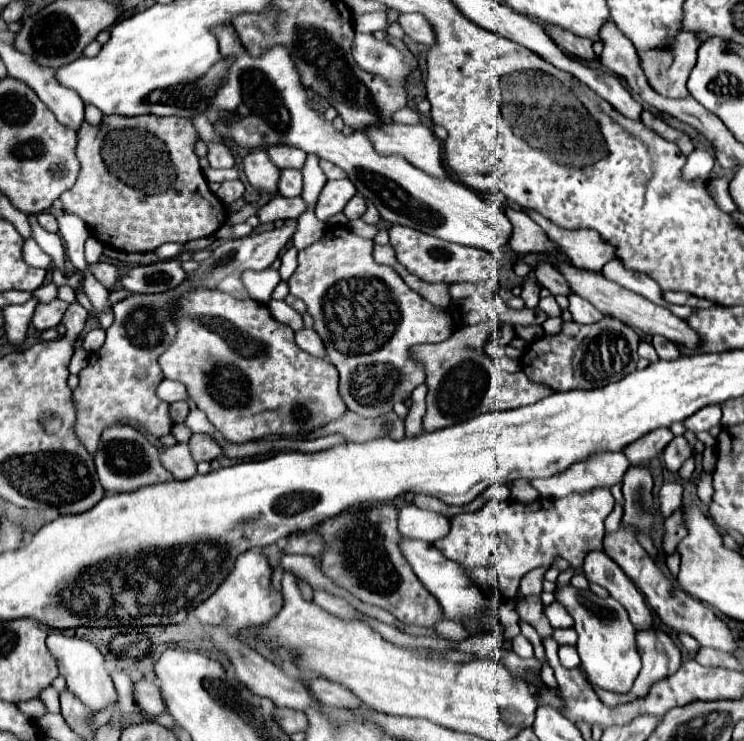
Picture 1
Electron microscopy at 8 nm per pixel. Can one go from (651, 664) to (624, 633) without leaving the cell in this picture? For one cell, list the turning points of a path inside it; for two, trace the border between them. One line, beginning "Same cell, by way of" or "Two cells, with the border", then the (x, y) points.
Two cells, with the border (594, 686), (619, 694), (630, 691), (642, 668), (640, 650), (636, 641), (637, 631)

